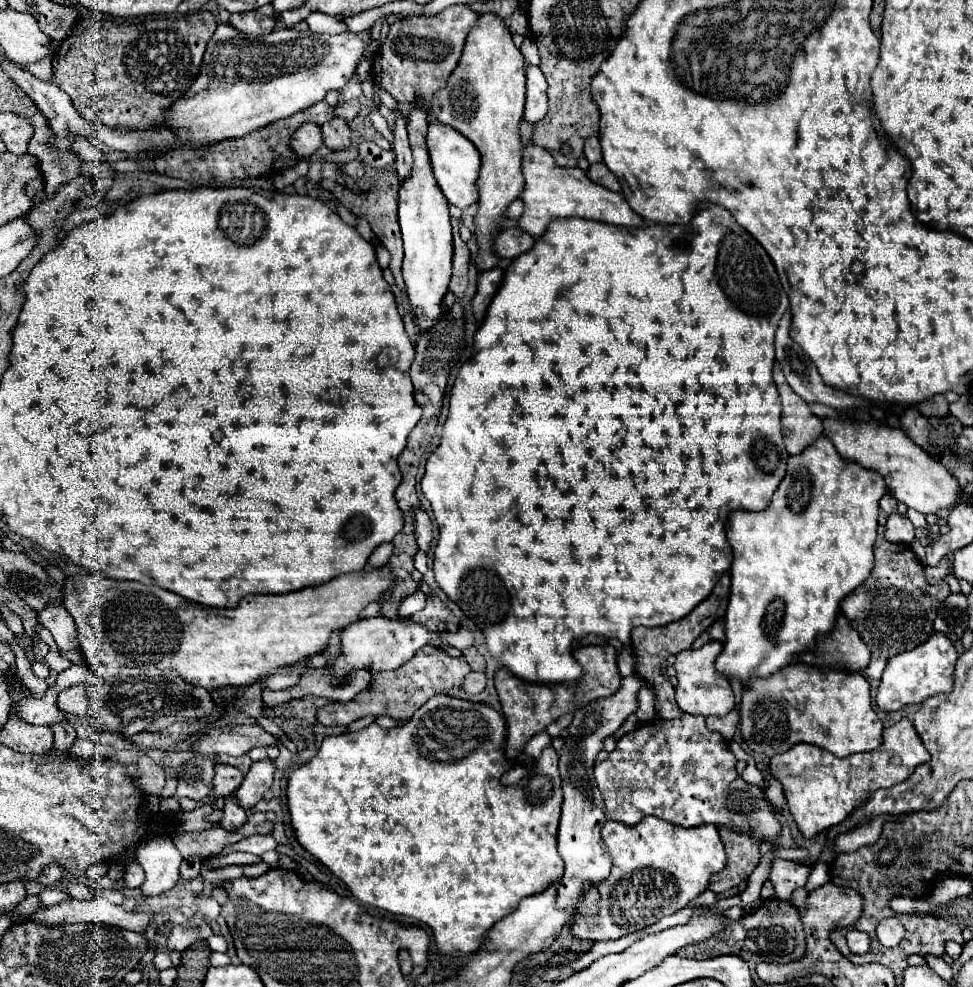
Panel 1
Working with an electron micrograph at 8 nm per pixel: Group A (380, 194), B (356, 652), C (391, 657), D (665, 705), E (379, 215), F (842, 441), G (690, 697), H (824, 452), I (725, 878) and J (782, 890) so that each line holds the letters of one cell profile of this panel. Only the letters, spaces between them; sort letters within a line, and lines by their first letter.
A E
B C
D
F
G
H
I
J

